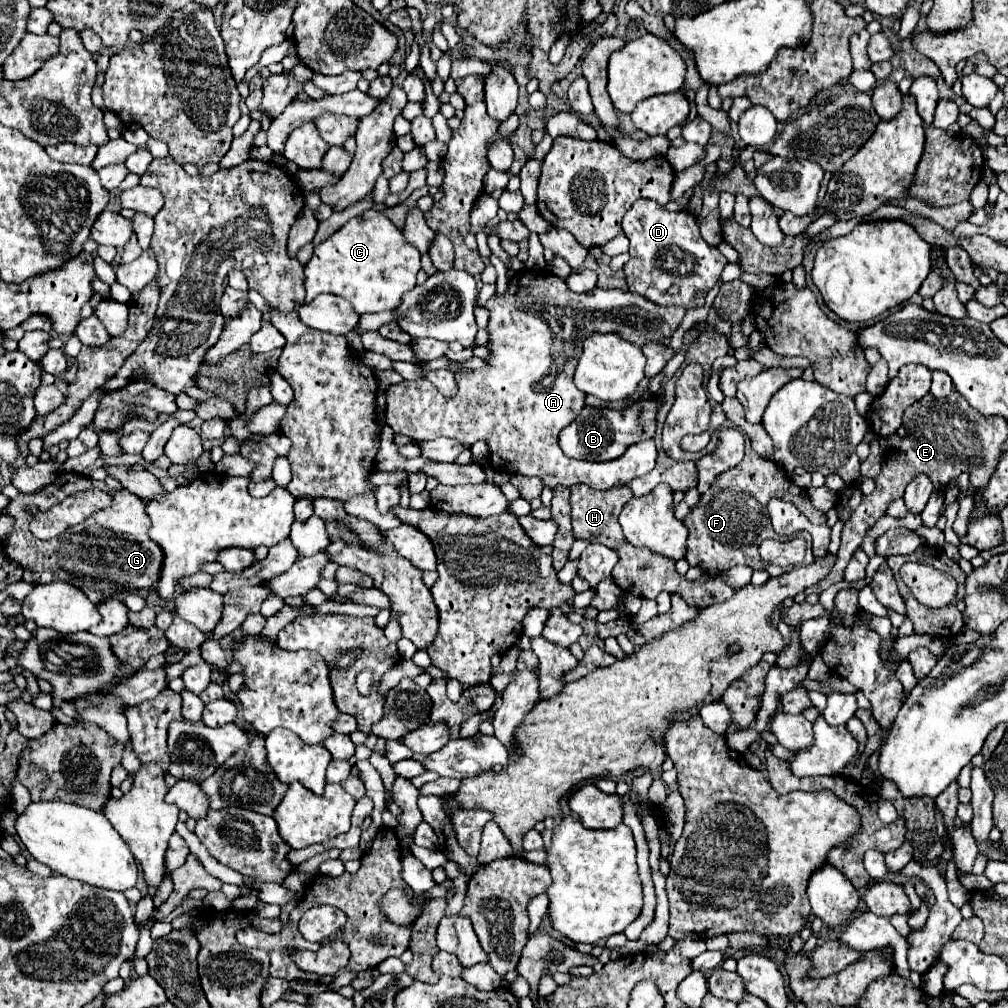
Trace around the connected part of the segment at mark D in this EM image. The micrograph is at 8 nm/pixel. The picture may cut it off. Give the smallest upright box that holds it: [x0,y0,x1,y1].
[622,200,728,308]

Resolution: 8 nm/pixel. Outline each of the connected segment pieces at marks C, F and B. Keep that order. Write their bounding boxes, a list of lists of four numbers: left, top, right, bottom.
[[304,208,420,314],[684,436,826,577],[560,396,662,462]]

